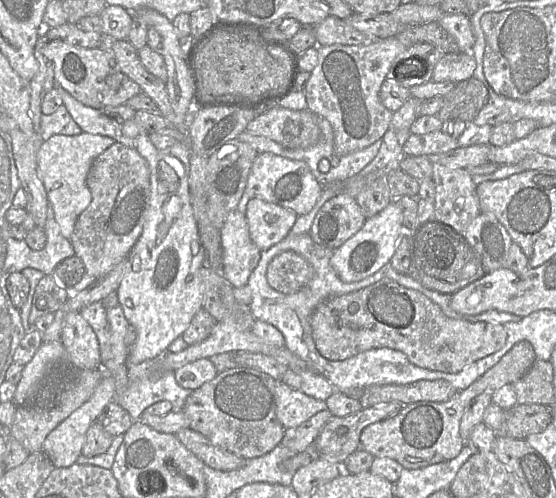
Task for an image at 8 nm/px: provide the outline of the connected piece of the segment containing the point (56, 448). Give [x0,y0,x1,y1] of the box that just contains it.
[41,375,115,467]

